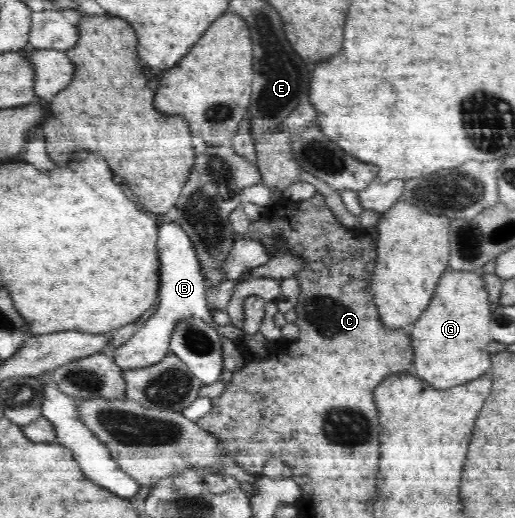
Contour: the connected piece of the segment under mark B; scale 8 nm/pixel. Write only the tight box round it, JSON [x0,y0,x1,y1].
[111,223,245,370]

